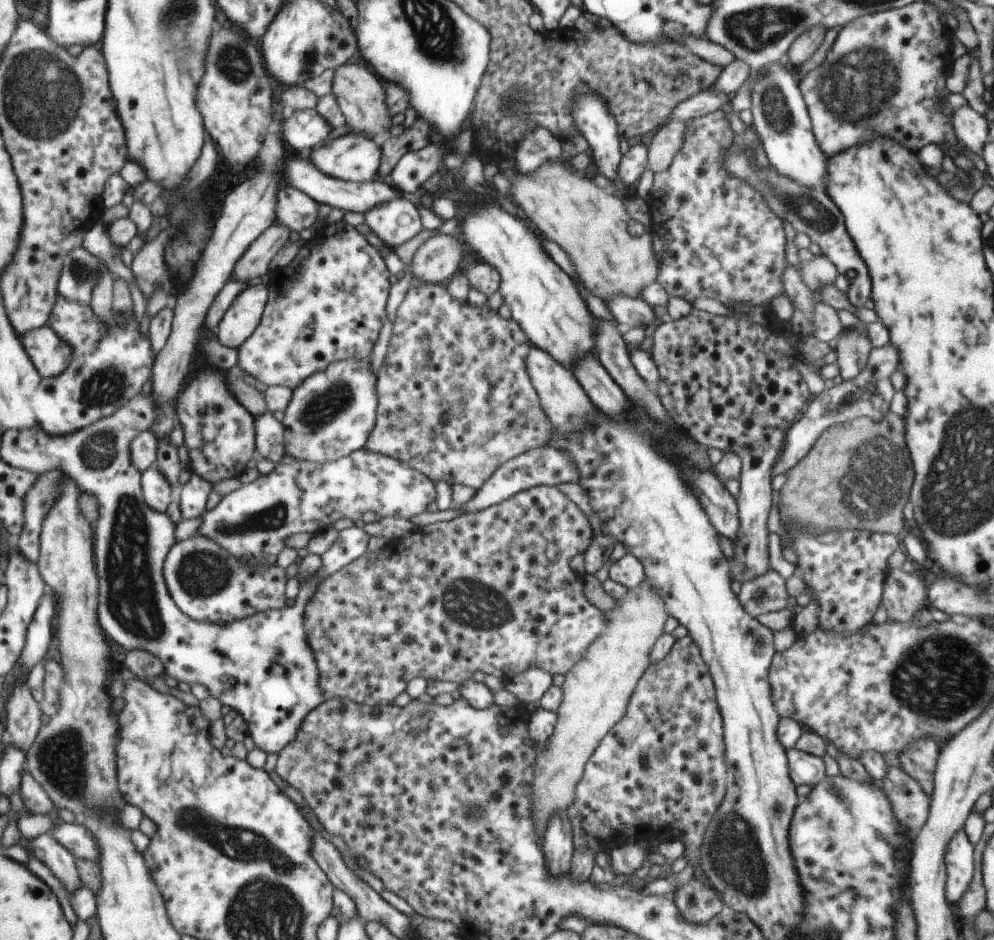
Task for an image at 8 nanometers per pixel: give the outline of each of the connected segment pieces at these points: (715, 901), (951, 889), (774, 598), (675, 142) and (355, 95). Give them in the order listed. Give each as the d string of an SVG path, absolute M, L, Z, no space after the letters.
M692 878L687 884L679 885L673 901L679 905L685 919L694 924L710 922L725 906L720 893L700 878Z
M962 828L946 850L945 863L948 871L946 894L950 902L954 902L955 905L958 905L960 898L968 890L974 876L974 847Z
M770 570L764 576L741 584L738 594L742 606L754 617L788 607L788 583L781 574Z
M671 120L670 124L658 130L648 148L648 168L652 172L660 174L672 164L684 144L684 134L686 134L686 123L676 120Z
M346 64L336 70L333 93L336 94L342 111L347 117L347 124L352 128L353 133L364 135L372 138L382 132L388 122L390 122L390 114L387 104L384 104L384 88L380 86L380 80L368 72L368 68L358 66L358 64Z

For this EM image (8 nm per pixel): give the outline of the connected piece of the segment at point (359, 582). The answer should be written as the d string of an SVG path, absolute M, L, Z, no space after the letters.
M538 485L517 492L504 502L489 506L484 510L461 513L460 516L456 516L452 520L438 521L421 528L412 527L403 541L400 540L396 550L384 546L376 551L366 551L360 558L356 558L350 566L332 574L330 578L326 578L307 606L306 632L309 634L310 644L316 652L321 667L322 686L325 687L326 695L330 699L351 698L354 702L374 706L393 703L394 698L406 690L406 686L408 686L406 682L410 682L412 678L417 676L422 676L425 680L444 680L460 684L460 682L468 681L474 672L480 670L486 674L498 672L498 676L510 680L512 670L508 670L504 656L506 656L508 648L512 646L512 640L496 640L496 630L476 630L476 628L466 626L462 622L528 622L528 626L524 626L528 636L530 636L530 632L538 632L540 628L550 630L550 632L546 632L546 638L542 642L544 646L548 646L548 644L550 646L548 648L536 648L536 660L528 662L528 664L538 664L540 668L551 675L565 675L571 672L573 666L588 652L589 646L604 632L606 622L608 622L605 613L584 596L584 584L578 582L578 576L570 570L570 558L574 558L576 554L584 554L590 546L590 540L592 540L590 524L588 524L586 516L582 514L578 505L562 494L558 490L558 486Z

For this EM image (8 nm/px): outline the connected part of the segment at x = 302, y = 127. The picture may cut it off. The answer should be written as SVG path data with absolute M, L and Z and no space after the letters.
M317 109L288 113L283 121L285 142L298 154L323 145L332 132L334 128Z

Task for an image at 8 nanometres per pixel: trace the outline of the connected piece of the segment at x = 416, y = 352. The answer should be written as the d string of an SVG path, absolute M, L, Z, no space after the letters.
M416 281L410 287L405 300L400 304L393 325L387 354L382 366L378 369L378 430L374 430L374 438L370 438L370 450L372 452L401 460L410 468L424 474L432 482L444 481L450 486L459 484L478 490L497 472L501 465L505 464L505 461L509 461L522 453L528 453L529 450L547 446L553 440L555 428L545 413L545 409L541 406L540 396L529 377L526 364L526 358L529 354L528 337L512 318L504 320L488 306L478 309L468 302L461 303L452 298L447 288L442 285Z

